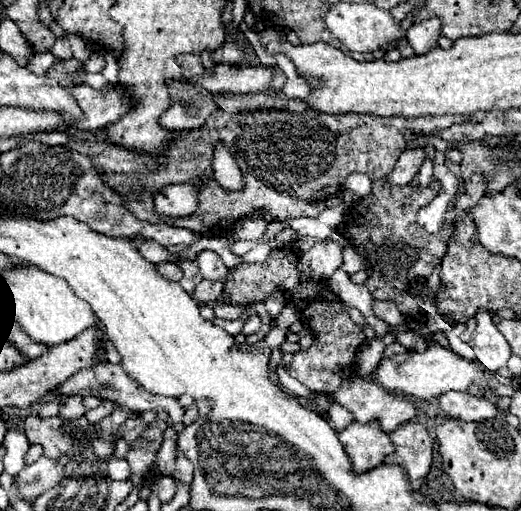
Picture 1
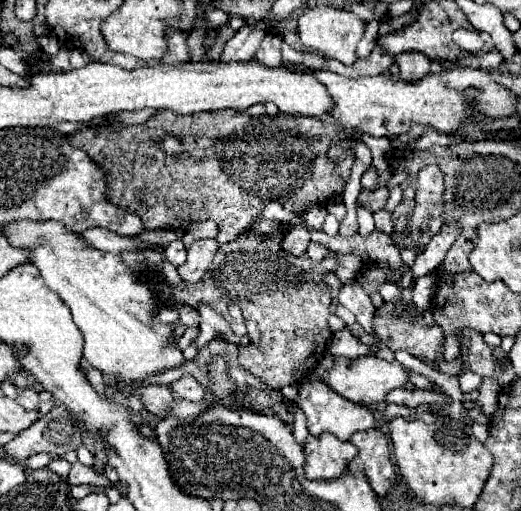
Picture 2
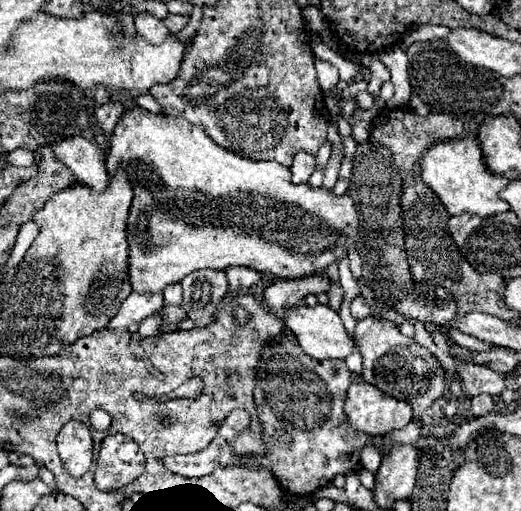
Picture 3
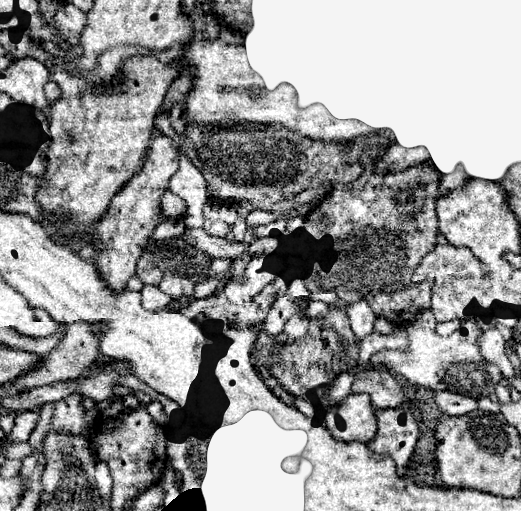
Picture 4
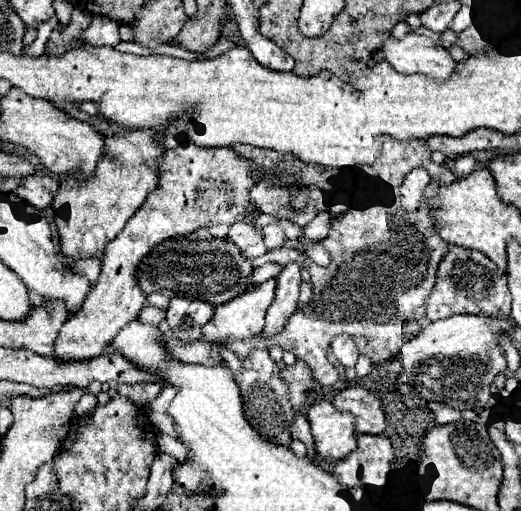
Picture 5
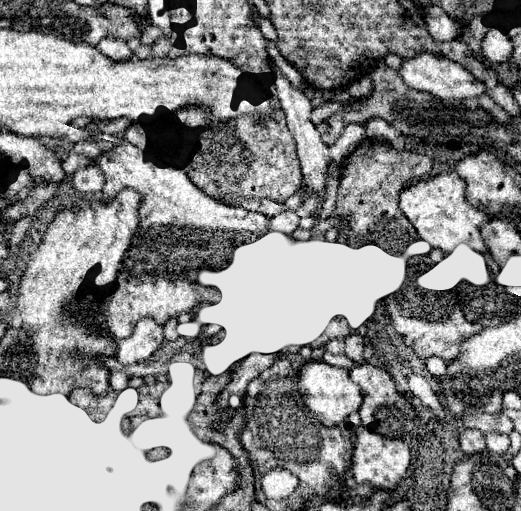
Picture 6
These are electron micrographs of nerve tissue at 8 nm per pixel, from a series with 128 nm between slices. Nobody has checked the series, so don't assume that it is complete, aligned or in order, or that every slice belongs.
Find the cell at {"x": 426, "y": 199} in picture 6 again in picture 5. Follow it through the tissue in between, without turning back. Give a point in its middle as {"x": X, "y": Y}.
{"x": 468, "y": 214}

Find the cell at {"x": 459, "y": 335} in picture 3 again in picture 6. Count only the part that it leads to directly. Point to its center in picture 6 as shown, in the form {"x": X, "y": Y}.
{"x": 436, "y": 366}

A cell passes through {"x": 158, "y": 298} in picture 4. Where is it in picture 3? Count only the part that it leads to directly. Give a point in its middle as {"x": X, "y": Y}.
{"x": 136, "y": 307}

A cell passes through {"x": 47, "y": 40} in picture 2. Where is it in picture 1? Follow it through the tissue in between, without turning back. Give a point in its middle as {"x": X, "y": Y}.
{"x": 62, "y": 50}

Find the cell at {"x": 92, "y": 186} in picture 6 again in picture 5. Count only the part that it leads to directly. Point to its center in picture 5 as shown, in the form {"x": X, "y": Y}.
{"x": 38, "y": 191}

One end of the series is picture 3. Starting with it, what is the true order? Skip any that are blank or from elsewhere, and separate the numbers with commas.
3, 6, 5, 4, 1, 2

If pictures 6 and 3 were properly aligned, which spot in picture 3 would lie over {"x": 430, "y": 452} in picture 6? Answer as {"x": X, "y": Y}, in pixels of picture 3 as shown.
{"x": 431, "y": 409}

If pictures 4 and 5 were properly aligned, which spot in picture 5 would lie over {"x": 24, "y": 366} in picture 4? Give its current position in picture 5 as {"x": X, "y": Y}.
{"x": 8, "y": 368}

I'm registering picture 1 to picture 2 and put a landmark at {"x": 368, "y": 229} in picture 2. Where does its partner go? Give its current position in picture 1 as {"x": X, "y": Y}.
{"x": 382, "y": 212}

